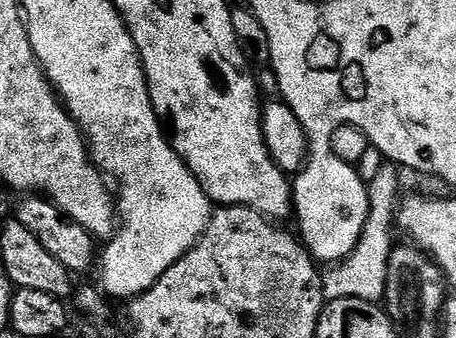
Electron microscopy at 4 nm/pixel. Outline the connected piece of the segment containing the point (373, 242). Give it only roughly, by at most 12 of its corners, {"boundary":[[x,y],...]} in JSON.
{"boundary":[[384,164],[348,259],[329,269],[331,300],[379,303],[396,241],[400,180]]}

